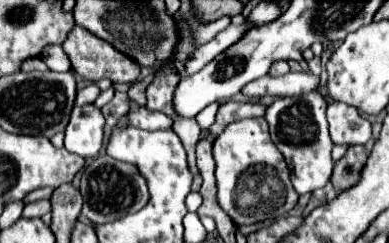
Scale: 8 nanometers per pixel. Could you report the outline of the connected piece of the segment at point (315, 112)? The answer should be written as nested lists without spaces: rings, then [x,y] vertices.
[[[311,91],[299,97],[275,99],[265,115],[273,143],[285,155],[287,165],[291,165],[291,181],[299,195],[313,193],[315,189],[323,187],[333,171],[331,161],[333,143],[329,139],[325,111],[327,111],[327,99],[319,91]]]

